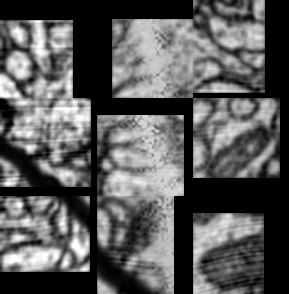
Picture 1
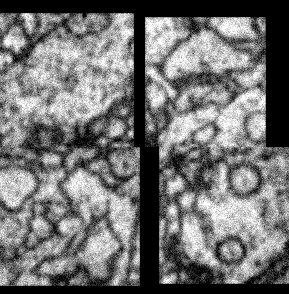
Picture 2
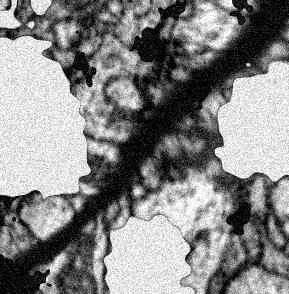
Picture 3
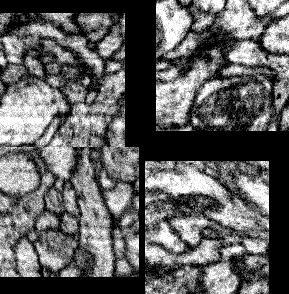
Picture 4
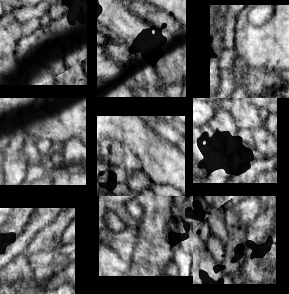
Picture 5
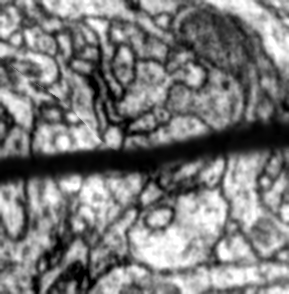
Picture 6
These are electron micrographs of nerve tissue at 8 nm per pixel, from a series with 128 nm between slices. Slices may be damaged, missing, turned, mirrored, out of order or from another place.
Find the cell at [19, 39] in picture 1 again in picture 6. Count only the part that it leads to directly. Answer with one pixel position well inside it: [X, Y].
[36, 40]

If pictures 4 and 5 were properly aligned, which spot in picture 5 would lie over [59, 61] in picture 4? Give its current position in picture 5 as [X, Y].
[132, 229]

